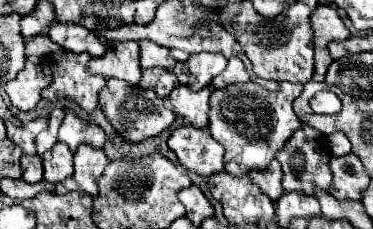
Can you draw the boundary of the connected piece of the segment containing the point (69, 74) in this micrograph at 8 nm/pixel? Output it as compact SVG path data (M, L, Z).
M66 50L52 54L50 62L54 62L54 82L42 92L44 100L72 100L82 110L94 112L98 108L98 92L106 86L106 78L86 72L90 60L88 54Z

